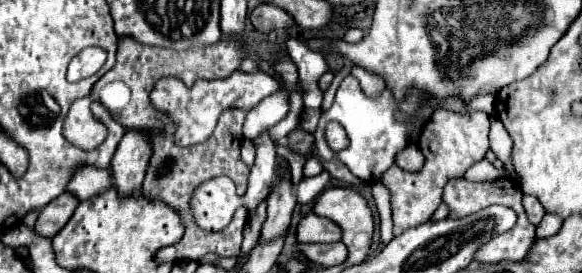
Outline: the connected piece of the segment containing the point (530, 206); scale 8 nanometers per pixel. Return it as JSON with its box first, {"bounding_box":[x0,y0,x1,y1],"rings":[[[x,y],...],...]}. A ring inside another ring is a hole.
{"bounding_box":[523,196,545,226],"rings":[[[523,196],[523,208],[525,208],[527,216],[529,216],[529,222],[537,226],[541,222],[543,214],[545,214],[545,208],[541,206],[541,202],[535,196]]]}

